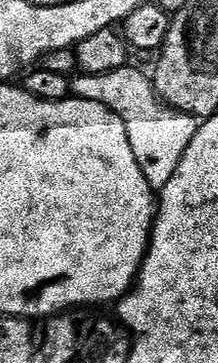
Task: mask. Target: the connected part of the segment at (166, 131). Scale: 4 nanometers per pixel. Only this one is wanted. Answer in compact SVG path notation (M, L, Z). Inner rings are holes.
M132 69L105 74L80 74L71 79L70 90L77 98L94 100L110 107L124 121L126 136L130 136L130 148L134 148L134 156L146 180L153 190L159 192L166 184L170 184L170 176L174 176L178 164L182 164L182 156L186 156L186 148L190 148L190 140L194 140L200 122L195 114L164 105L156 94L151 77Z

